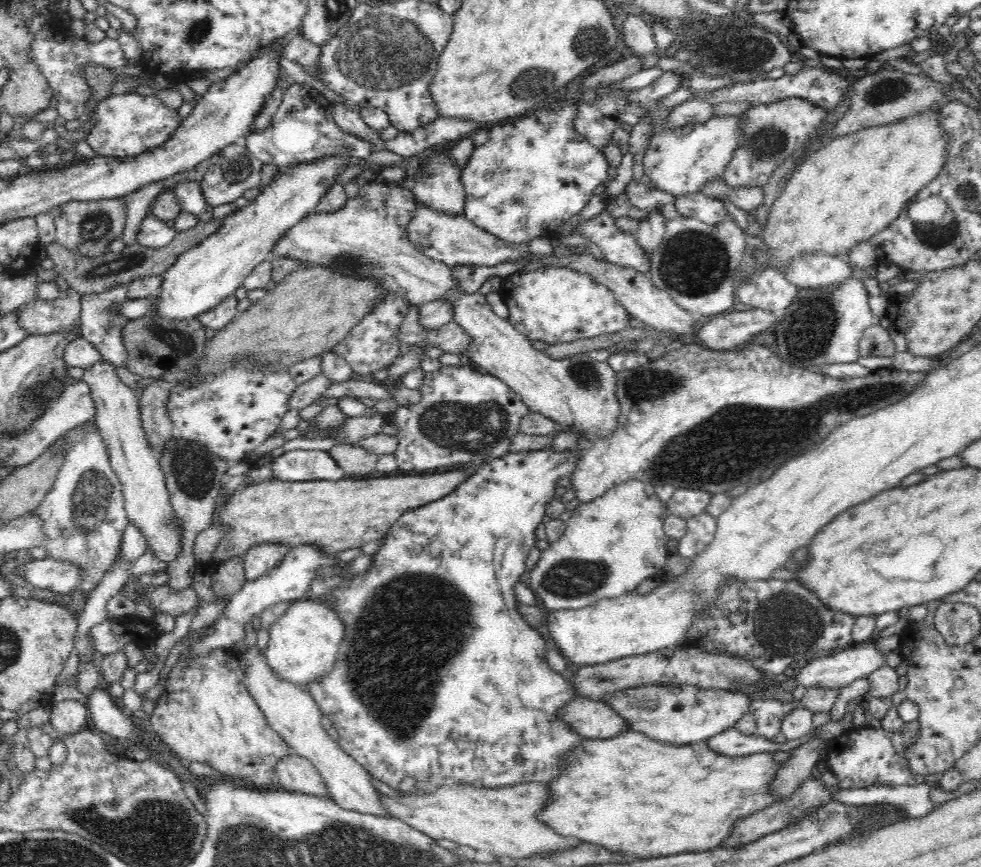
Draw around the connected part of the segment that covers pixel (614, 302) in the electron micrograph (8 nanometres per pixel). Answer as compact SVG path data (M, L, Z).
M545 266L501 277L498 293L509 308L507 319L529 341L544 340L554 345L600 334L610 335L630 327L630 314L615 294L592 279L592 275L570 267Z

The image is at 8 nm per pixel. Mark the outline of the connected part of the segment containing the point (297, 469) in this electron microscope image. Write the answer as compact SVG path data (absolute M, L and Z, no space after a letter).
M290 450L272 460L274 479L284 482L339 481L346 478L344 470L324 450Z

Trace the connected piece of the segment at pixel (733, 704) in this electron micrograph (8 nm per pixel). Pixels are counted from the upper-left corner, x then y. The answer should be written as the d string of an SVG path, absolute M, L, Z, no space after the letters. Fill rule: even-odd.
M648 684L638 688L616 690L604 698L616 713L622 715L628 723L628 730L641 732L648 737L672 745L691 745L709 738L728 728L749 712L752 700L746 693L720 688L700 688L699 686L660 686Z

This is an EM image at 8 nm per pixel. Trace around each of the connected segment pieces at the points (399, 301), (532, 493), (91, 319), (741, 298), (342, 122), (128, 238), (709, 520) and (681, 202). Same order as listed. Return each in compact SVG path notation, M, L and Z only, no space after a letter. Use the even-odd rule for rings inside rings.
M391 293L385 294L382 303L366 314L356 326L352 327L348 336L332 348L352 367L355 377L362 378L364 381L372 381L372 376L377 370L395 362L403 346L397 337L400 323L407 317L411 305L403 298L398 298Z
M575 446L573 450L562 453L552 448L521 451L517 454L510 453L502 459L481 462L478 467L475 467L474 474L470 478L466 478L460 486L456 487L456 490L444 495L444 498L401 514L397 522L388 530L388 534L380 540L380 548L376 554L373 554L373 562L368 570L354 575L345 585L338 585L324 600L343 622L343 639L339 642L334 670L325 677L310 681L304 689L312 695L320 707L324 719L328 719L328 722L332 723L332 729L338 732L337 745L346 754L355 758L356 762L359 762L376 780L403 792L404 795L422 790L420 782L412 782L418 780L416 776L422 772L432 774L432 778L438 776L452 778L460 784L488 786L488 788L516 786L520 782L540 782L546 785L552 782L552 778L560 776L562 770L560 758L586 739L566 722L559 722L558 710L564 708L579 694L575 691L571 679L550 668L550 664L546 661L548 654L546 640L537 629L522 618L522 614L518 611L520 602L514 595L514 584L526 577L526 560L535 544L536 529L546 514L546 506L555 495L558 479L571 475L576 470L578 456L580 451Z
M119 285L109 292L86 294L81 300L81 330L80 336L92 343L103 360L114 366L127 367L127 350L123 343L122 329L130 322L123 314L119 314L119 304L127 298L128 285Z
M765 266L763 271L744 281L736 290L736 300L750 306L761 308L775 314L782 314L790 306L799 287L785 279L785 276L772 266Z
M333 95L329 97L333 103L333 117L342 130L370 141L372 152L386 150L386 143L380 138L380 131L368 127L362 121L360 113L354 111L347 103L333 101Z
M186 172L170 176L160 182L150 182L147 186L141 187L137 192L132 192L124 196L124 204L127 208L127 217L123 235L121 239L125 246L134 246L138 244L136 234L140 230L140 222L150 213L151 205L157 200L157 197L166 190L174 191L182 182L186 182Z
M702 512L689 518L686 526L686 535L678 541L677 554L691 559L699 555L714 540L717 523L715 517Z
M703 193L684 194L672 204L675 215L696 218L706 224L718 224L727 219L726 208L720 200L710 199Z

